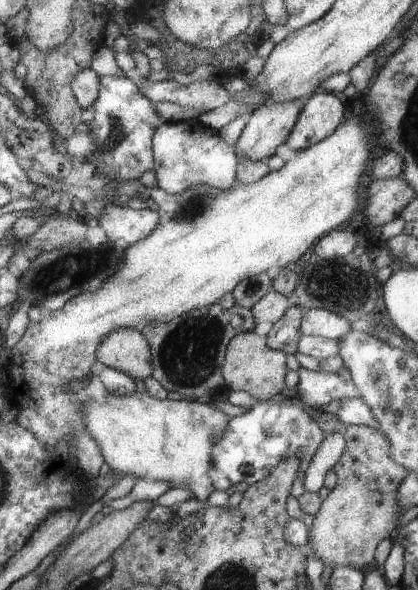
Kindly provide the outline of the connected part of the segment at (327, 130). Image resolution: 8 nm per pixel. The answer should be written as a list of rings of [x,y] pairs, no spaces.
[[[316,91],[307,97],[287,145],[302,151],[327,139],[345,120],[345,111],[345,103],[333,92]]]

